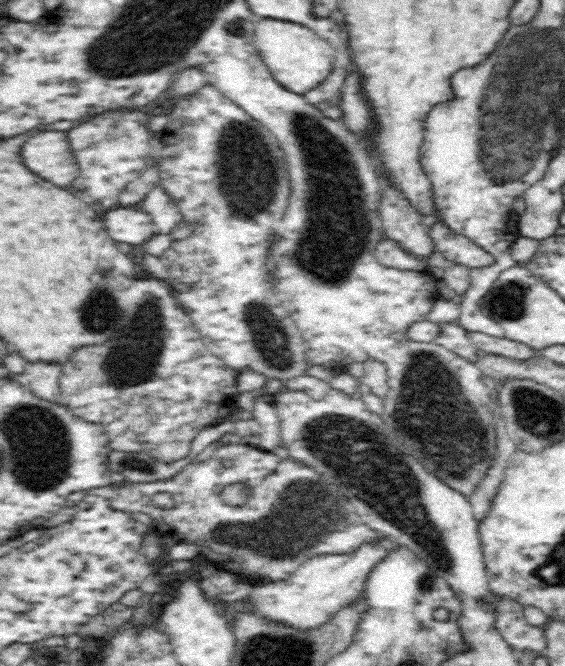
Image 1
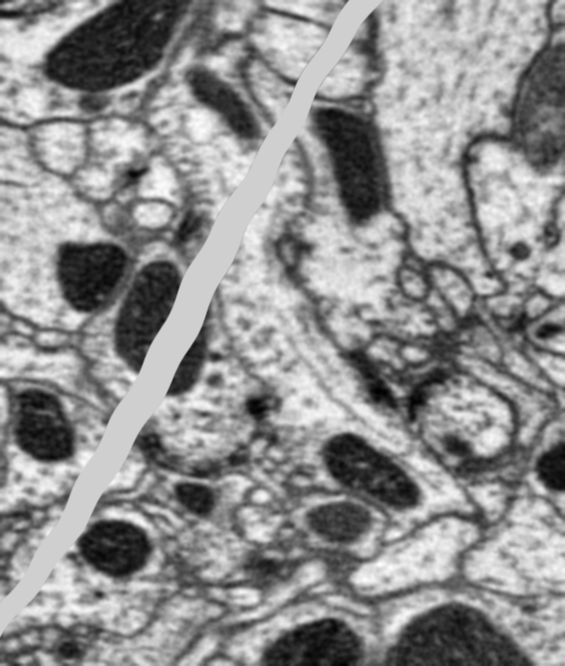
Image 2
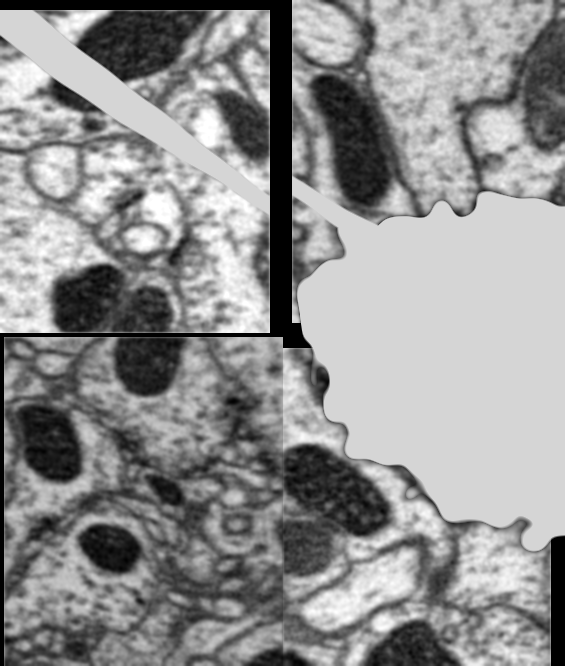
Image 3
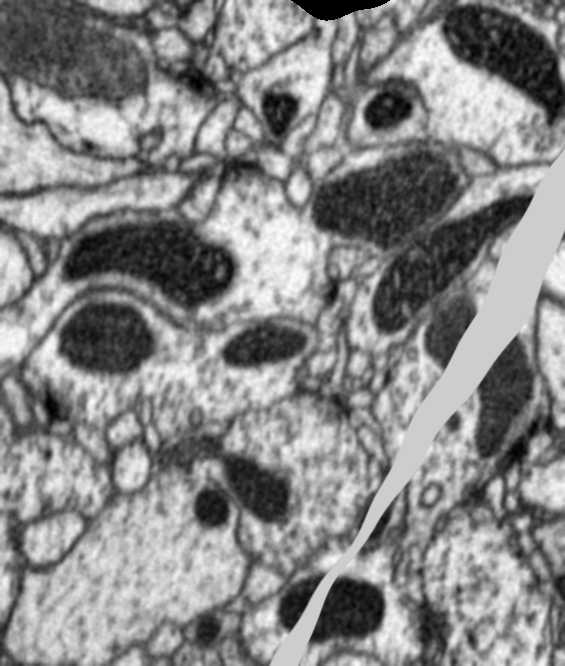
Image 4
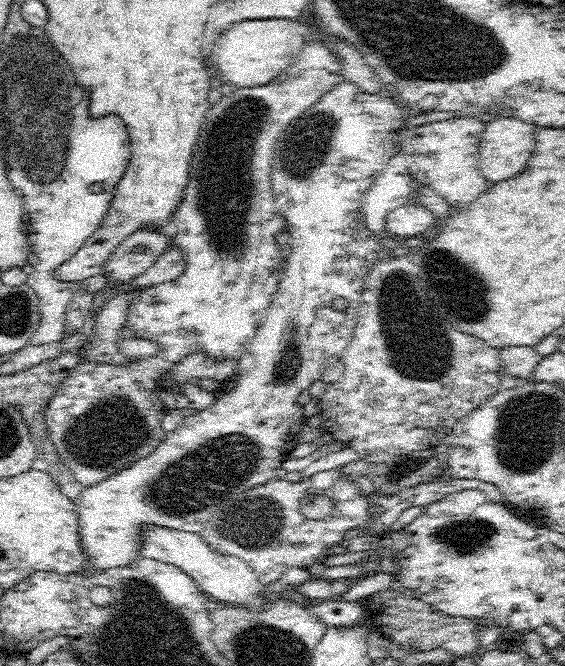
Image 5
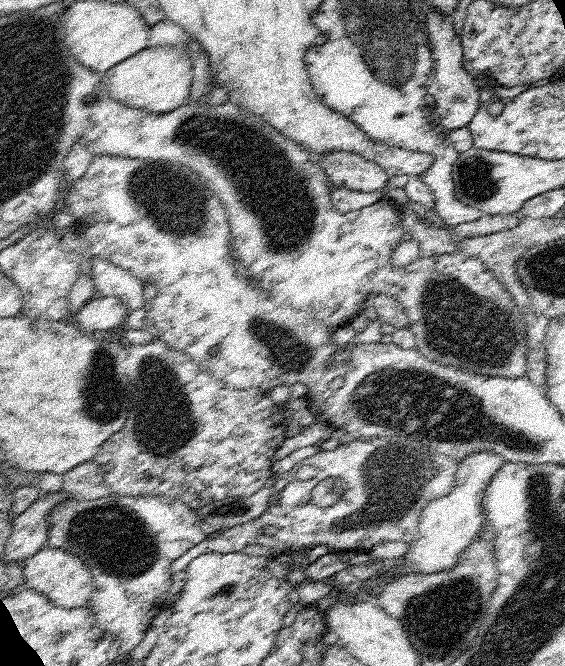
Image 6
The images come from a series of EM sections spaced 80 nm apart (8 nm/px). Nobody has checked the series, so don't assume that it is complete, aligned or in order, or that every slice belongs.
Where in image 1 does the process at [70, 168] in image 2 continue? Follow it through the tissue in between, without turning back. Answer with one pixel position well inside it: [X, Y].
[47, 154]

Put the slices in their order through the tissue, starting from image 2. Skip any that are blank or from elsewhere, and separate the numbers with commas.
2, 3, 5, 6, 1, 4

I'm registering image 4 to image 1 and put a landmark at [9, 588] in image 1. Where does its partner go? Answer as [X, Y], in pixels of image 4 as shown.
[493, 652]

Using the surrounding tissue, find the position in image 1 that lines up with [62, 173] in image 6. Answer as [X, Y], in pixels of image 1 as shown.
[178, 81]

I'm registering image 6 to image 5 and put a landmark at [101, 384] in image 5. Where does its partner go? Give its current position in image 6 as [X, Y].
[448, 275]

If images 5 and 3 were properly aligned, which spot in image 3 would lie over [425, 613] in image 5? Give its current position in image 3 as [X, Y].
[135, 624]

